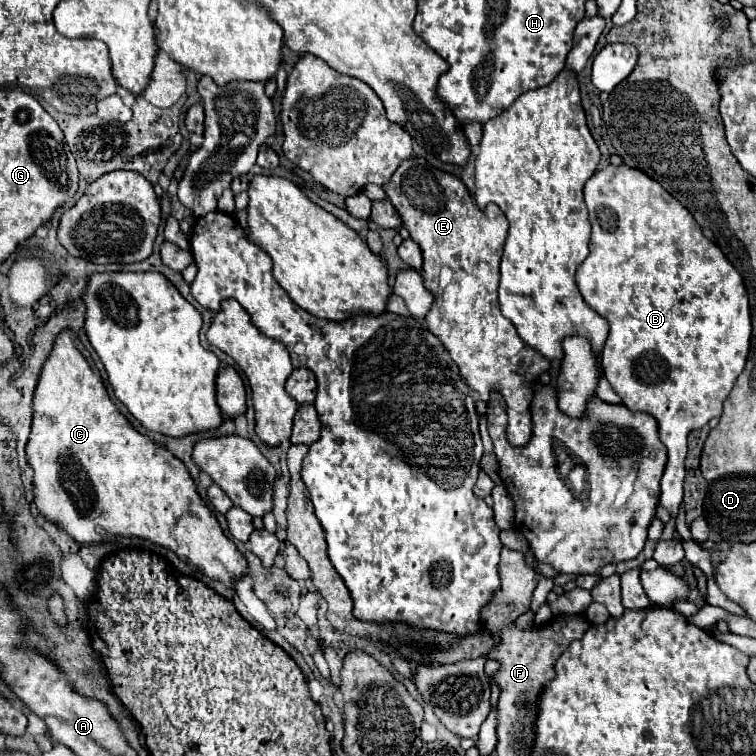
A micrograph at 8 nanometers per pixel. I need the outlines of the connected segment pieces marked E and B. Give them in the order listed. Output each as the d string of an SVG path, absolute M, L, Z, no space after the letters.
M411 157L403 161L401 167L393 173L391 181L383 185L383 189L389 201L393 203L393 207L399 211L405 229L411 233L411 239L423 251L423 267L421 267L423 283L435 297L431 311L425 317L427 329L441 339L449 357L457 363L461 379L479 395L481 401L489 403L491 393L501 395L501 401L505 403L505 413L507 413L507 441L513 447L527 445L531 439L531 401L535 393L533 385L539 381L543 373L549 371L551 363L549 359L543 359L539 351L529 347L517 335L513 323L507 317L503 317L499 311L499 299L497 299L499 261L503 255L503 245L509 229L507 217L501 213L497 205L487 205L487 209L481 211L471 199L467 187L457 177L447 175L439 169L429 169L427 161L421 157Z
M607 165L605 169L597 171L585 183L585 203L587 203L589 221L591 221L591 227L593 227L591 245L589 245L591 253L577 269L577 287L581 291L581 295L583 295L583 299L603 319L609 321L609 337L607 337L605 347L601 351L601 365L603 365L603 373L605 373L607 381L619 393L619 397L623 399L623 405L627 405L631 411L649 413L659 423L659 439L667 447L667 457L669 457L667 467L665 467L665 475L661 479L661 497L659 497L659 501L671 513L671 517L677 517L679 503L683 499L683 479L685 479L683 461L685 461L685 455L687 455L687 435L689 435L689 431L707 425L709 419L721 415L723 401L727 399L735 379L741 375L741 371L745 367L745 361L747 361L749 343L751 343L751 309L749 309L747 289L745 289L741 273L729 263L729 259L723 255L723 251L719 251L719 247L701 233L701 229L697 227L697 223L689 215L689 211L685 207L681 207L681 203L673 195L663 191L663 187L657 181L643 175L643 171L631 169L627 165L619 165L619 167Z

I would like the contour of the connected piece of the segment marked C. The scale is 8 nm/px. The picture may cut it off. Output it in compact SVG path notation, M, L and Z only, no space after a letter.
M63 329L57 337L55 337L55 343L53 343L53 351L49 353L45 365L43 365L43 371L39 375L39 383L35 387L35 395L33 395L33 423L31 423L31 435L29 435L29 443L27 443L27 463L33 467L33 495L35 495L35 505L39 507L39 511L55 521L61 529L65 529L75 541L79 543L101 543L103 541L103 535L129 535L129 537L143 537L143 539L151 539L171 551L175 551L181 559L185 559L187 563L195 565L197 569L205 571L211 579L217 579L217 581L223 581L227 587L231 587L235 583L237 577L245 575L245 569L247 569L247 561L243 559L243 555L237 551L237 547L233 545L231 539L225 537L223 529L219 527L217 523L217 517L213 515L213 511L205 505L205 501L199 497L197 493L197 487L195 487L195 481L191 479L187 467L173 455L169 453L167 449L155 445L149 437L141 437L139 431L135 431L129 421L115 409L113 401L109 399L107 391L105 391L105 385L101 381L101 375L99 371L91 365L89 361L89 353L85 351L83 343L79 341L77 333L73 329Z

